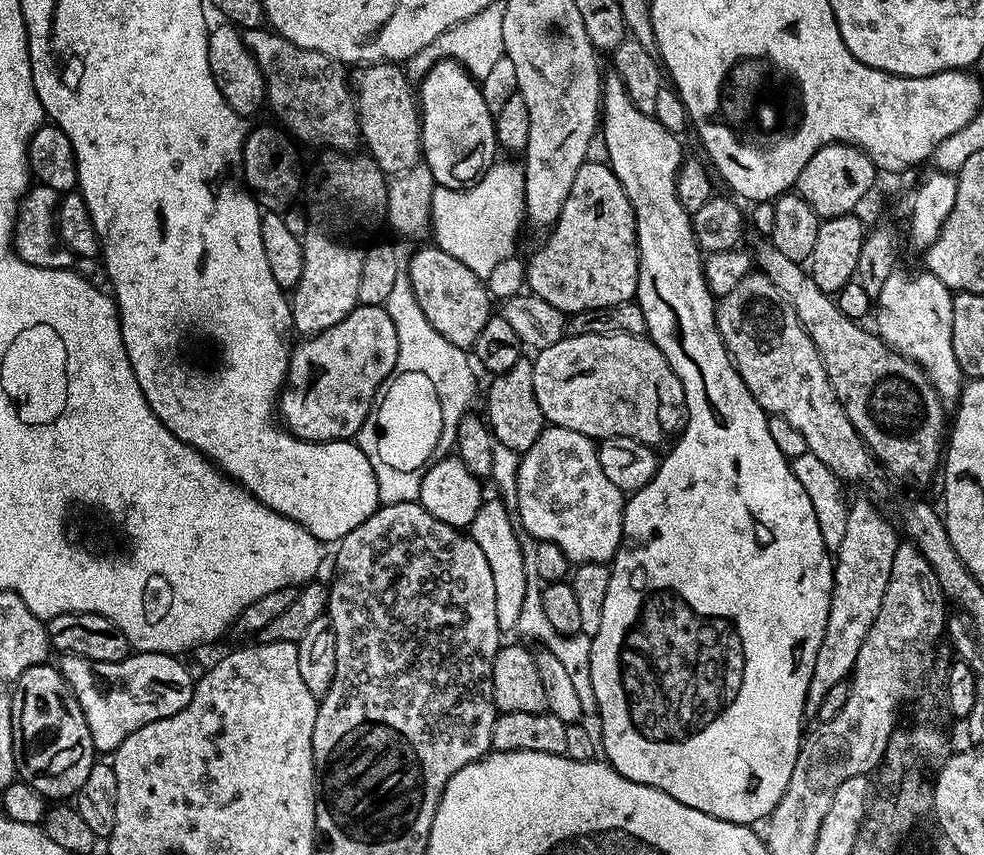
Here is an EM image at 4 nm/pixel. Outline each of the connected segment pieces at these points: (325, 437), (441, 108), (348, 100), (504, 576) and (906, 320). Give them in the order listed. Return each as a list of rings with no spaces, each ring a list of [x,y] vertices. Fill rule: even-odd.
[[[360,304],[338,326],[301,339],[293,347],[286,387],[278,397],[279,419],[302,442],[351,441],[397,362],[398,330],[390,314],[381,305]]]
[[[439,60],[424,73],[418,84],[418,111],[422,160],[431,170],[433,181],[442,188],[469,188],[480,180],[498,156],[496,121],[490,106],[486,106],[486,98],[482,98],[479,83],[457,60]]]
[[[264,26],[245,28],[242,35],[244,45],[262,70],[266,104],[269,109],[272,107],[276,111],[277,118],[281,120],[279,123],[301,145],[313,144],[319,150],[355,153],[361,143],[360,119],[345,65],[326,54],[294,46]]]
[[[500,498],[485,499],[470,529],[472,540],[478,542],[478,546],[482,546],[482,554],[486,554],[486,562],[490,562],[490,574],[494,574],[498,626],[504,634],[516,632],[518,614],[522,614],[522,602],[526,602],[526,590],[530,586],[530,578],[524,572],[526,552],[525,549],[524,552],[520,549],[520,540],[516,537],[516,532],[518,533],[518,528],[514,523],[513,513],[509,505]]]
[[[897,270],[890,274],[881,296],[874,300],[874,328],[885,344],[907,360],[913,360],[928,375],[943,404],[955,406],[960,402],[966,377],[958,366],[958,358],[954,358],[954,293],[934,274],[919,271]]]

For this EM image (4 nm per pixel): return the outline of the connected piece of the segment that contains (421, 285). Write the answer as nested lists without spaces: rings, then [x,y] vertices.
[[[435,246],[420,248],[409,260],[407,257],[406,271],[414,298],[418,298],[422,314],[430,318],[430,326],[434,326],[434,330],[438,330],[446,342],[454,342],[454,346],[465,350],[471,349],[478,334],[482,334],[482,326],[486,326],[494,312],[485,281],[462,266],[458,258],[450,258],[446,250]]]

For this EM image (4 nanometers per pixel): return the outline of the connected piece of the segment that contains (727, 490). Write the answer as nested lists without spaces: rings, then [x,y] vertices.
[[[605,75],[602,81],[602,139],[608,151],[606,163],[618,178],[622,190],[626,190],[626,198],[630,198],[630,206],[636,215],[640,273],[634,299],[642,306],[642,314],[646,314],[647,335],[658,346],[658,350],[662,350],[674,374],[678,374],[678,382],[682,382],[686,419],[675,441],[677,444],[669,450],[665,460],[663,457],[659,461],[654,478],[650,478],[646,486],[631,493],[624,505],[622,538],[620,549],[610,561],[612,573],[610,586],[606,589],[606,602],[602,605],[602,626],[598,626],[598,634],[592,637],[590,650],[590,678],[594,682],[596,712],[600,716],[598,740],[607,763],[630,782],[654,786],[670,794],[670,798],[678,798],[682,806],[702,810],[702,814],[752,826],[757,823],[755,820],[763,821],[772,815],[774,806],[778,806],[782,794],[786,794],[786,786],[790,786],[794,762],[798,762],[800,741],[806,723],[806,690],[810,690],[814,658],[818,658],[818,646],[822,646],[822,634],[826,630],[826,618],[830,614],[834,560],[822,542],[822,530],[818,530],[818,518],[814,518],[814,506],[810,506],[810,497],[806,495],[806,490],[802,490],[802,482],[794,478],[789,457],[778,450],[778,445],[770,434],[769,413],[756,401],[746,382],[742,382],[716,325],[718,300],[708,289],[708,279],[704,277],[704,256],[692,229],[692,217],[682,206],[676,189],[678,170],[686,159],[684,148],[680,145],[681,137],[666,130],[666,126],[662,126],[662,122],[658,122],[655,116],[642,114],[642,110],[634,106],[620,76]]]

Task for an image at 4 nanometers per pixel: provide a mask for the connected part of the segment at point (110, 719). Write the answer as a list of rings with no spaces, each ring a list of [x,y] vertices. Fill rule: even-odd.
[[[136,652],[118,662],[94,662],[81,656],[59,657],[58,667],[66,678],[70,690],[82,706],[82,714],[86,718],[86,726],[90,726],[90,738],[97,753],[111,754],[116,747],[134,730],[146,726],[155,720],[164,720],[167,716],[178,714],[190,702],[194,687],[194,676],[188,673],[184,664],[179,664],[175,655],[167,652]]]

